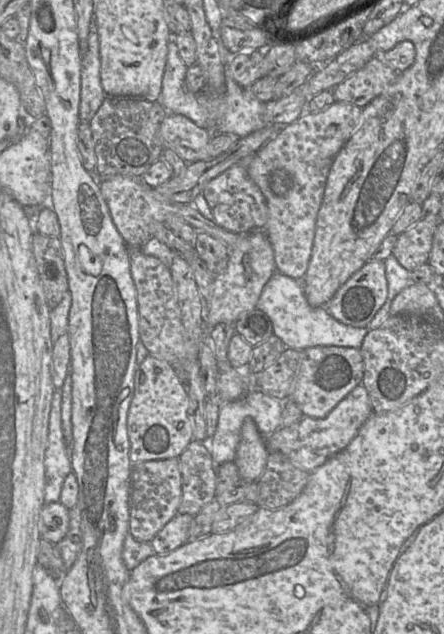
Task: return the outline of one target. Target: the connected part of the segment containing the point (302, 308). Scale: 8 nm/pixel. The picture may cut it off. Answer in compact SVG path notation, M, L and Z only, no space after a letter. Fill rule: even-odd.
M276 272L265 284L256 308L270 318L273 333L287 348L304 351L317 346L339 346L361 349L369 329L353 327L336 320L325 307L312 307L304 294L303 285L284 274Z

